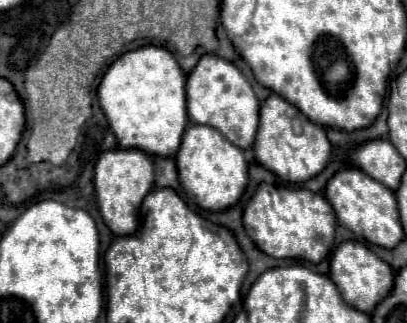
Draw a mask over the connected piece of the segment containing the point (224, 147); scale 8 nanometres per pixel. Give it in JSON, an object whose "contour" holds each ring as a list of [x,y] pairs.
{"contour":[[[191,124],[183,134],[175,162],[185,196],[205,210],[217,212],[233,206],[247,186],[247,160],[243,150],[227,142],[227,138],[211,126]]]}

